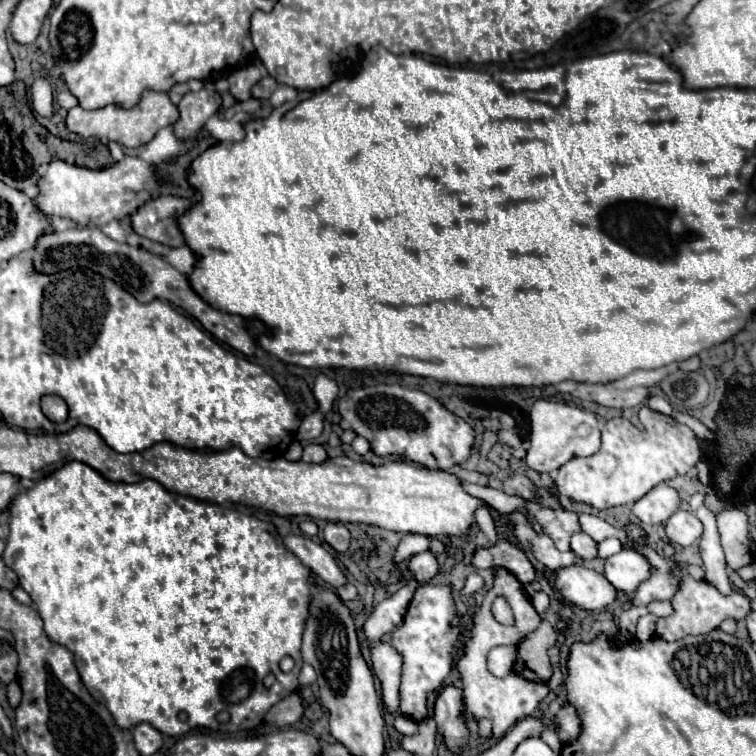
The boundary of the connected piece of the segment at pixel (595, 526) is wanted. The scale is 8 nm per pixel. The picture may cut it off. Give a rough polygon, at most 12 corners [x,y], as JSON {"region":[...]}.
{"region":[[578,514],[578,524],[592,540],[612,536],[612,526],[598,516]]}

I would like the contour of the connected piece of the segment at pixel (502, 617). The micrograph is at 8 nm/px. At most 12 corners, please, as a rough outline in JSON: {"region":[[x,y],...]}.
{"region":[[496,598],[492,612],[500,624],[514,624],[504,598]]}

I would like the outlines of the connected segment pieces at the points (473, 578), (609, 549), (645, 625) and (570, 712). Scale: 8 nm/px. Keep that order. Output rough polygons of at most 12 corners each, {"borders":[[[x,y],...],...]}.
{"borders":[[[477,573],[467,577],[461,596],[474,594],[485,587]],[[608,538],[598,544],[598,558],[622,550],[618,538]],[[646,614],[638,622],[638,640],[648,640],[656,630],[656,616]],[[572,706],[558,712],[558,736],[564,744],[580,734],[580,718]]]}

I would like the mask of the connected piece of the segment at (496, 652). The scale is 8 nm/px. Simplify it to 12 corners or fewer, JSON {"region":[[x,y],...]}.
{"region":[[514,646],[488,652],[488,670],[504,678],[512,672]]}

